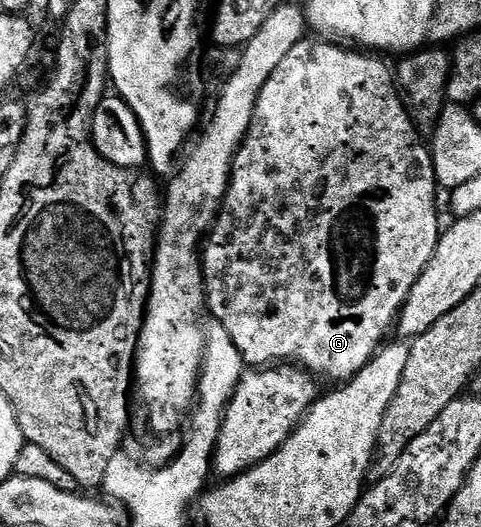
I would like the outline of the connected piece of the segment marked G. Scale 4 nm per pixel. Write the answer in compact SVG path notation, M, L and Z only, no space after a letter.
M323 37L311 38L315 39L300 39L285 57L281 57L281 63L273 69L255 101L251 124L235 152L223 204L219 206L219 214L209 228L201 251L203 289L207 293L206 310L211 311L210 318L233 337L233 345L237 345L248 368L267 369L290 361L320 380L350 381L375 358L384 342L382 339L396 326L399 312L407 304L415 282L423 276L435 256L441 234L439 203L435 200L435 166L428 144L419 140L421 132L403 104L392 68L386 67L378 54L352 49Z

